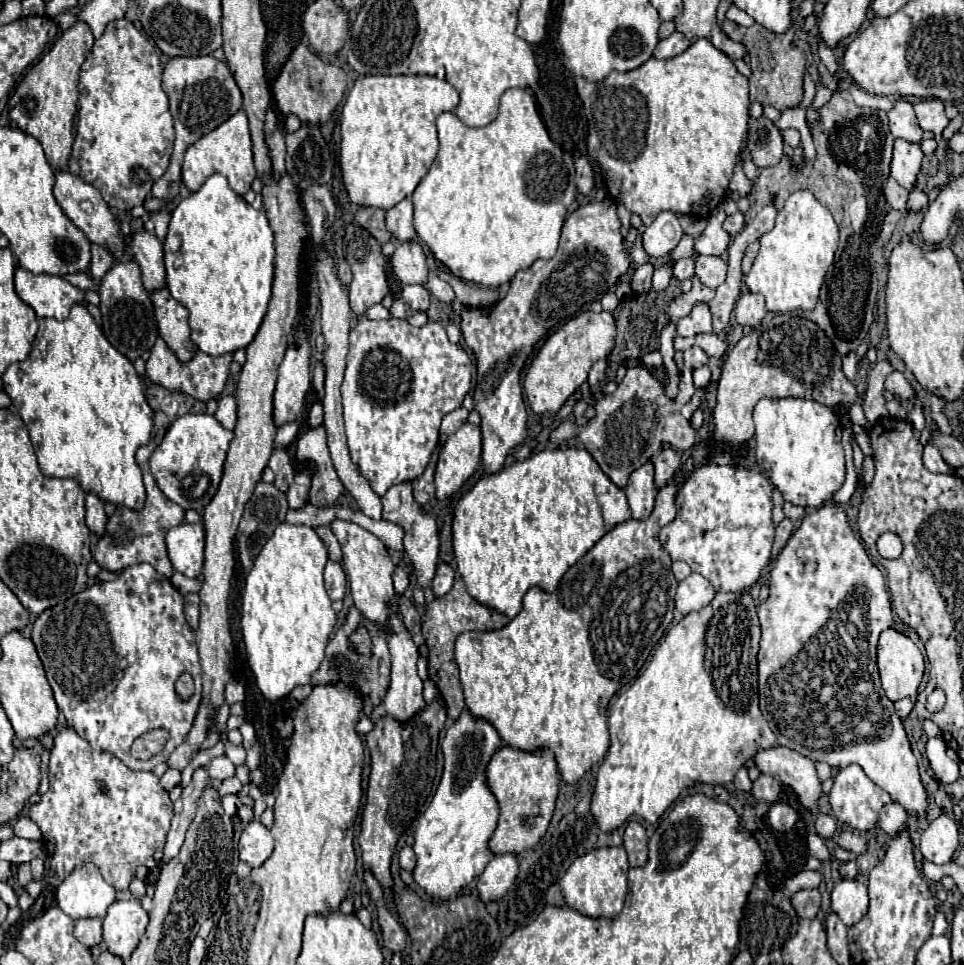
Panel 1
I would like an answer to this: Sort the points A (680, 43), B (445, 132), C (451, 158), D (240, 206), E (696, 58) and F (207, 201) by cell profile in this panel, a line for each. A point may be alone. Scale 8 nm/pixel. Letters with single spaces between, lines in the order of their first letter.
A
B C
D F
E

